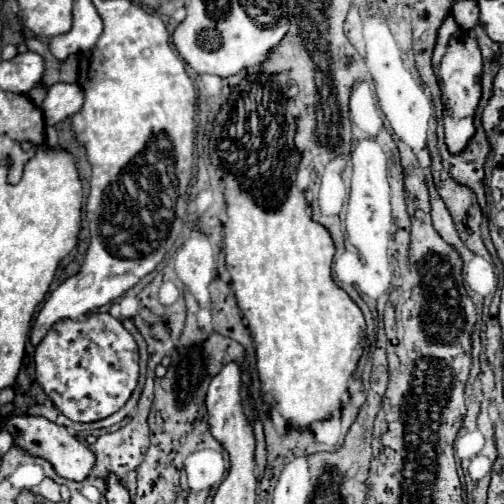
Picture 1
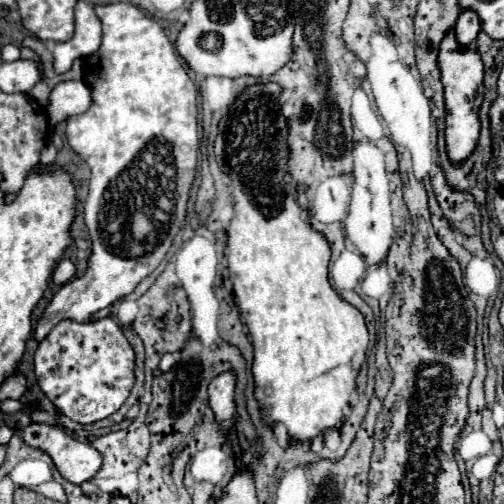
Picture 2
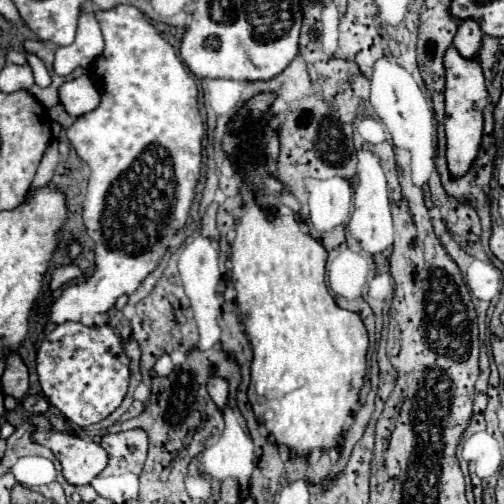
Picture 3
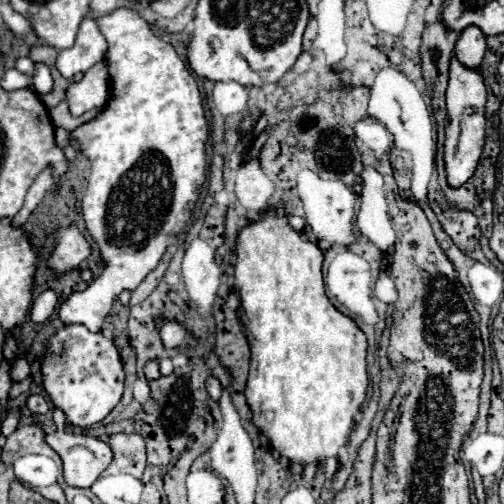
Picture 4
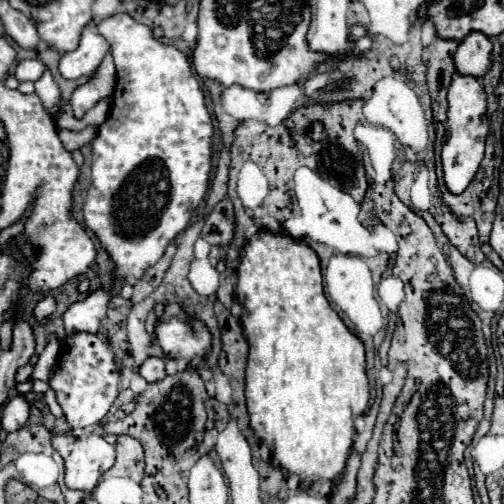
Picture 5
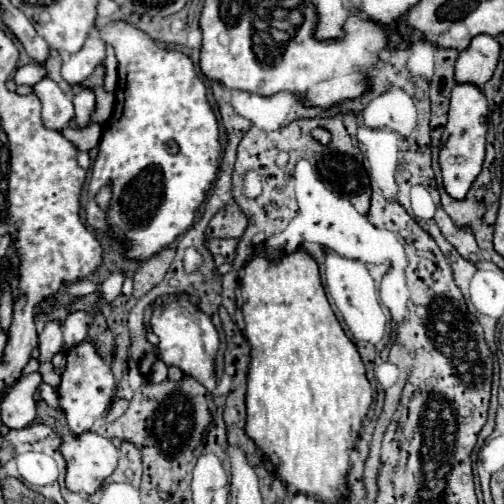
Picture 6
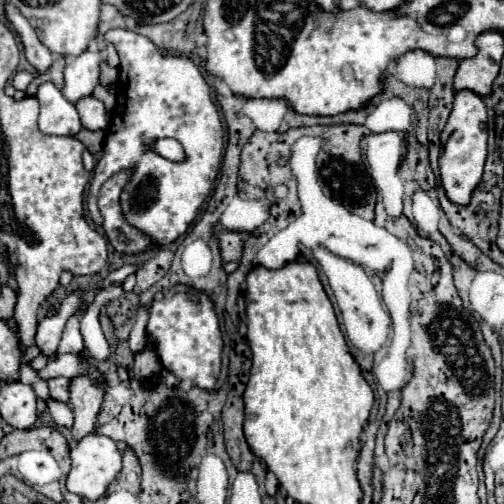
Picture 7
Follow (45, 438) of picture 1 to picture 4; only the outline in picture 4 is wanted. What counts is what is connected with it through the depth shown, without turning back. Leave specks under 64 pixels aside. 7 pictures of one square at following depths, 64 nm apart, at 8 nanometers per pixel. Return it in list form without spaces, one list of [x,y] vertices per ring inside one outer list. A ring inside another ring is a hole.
[[[56,430],[48,434],[46,440],[64,462],[66,484],[90,488],[112,462],[112,450],[106,442],[94,436],[86,436],[84,432],[73,433]]]

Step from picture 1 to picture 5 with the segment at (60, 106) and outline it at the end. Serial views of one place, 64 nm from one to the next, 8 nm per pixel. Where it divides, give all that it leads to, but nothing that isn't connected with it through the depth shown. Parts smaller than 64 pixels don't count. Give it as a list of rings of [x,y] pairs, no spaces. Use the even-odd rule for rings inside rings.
[[[108,52],[106,58],[102,60],[102,64],[98,66],[98,70],[94,72],[92,80],[74,90],[74,94],[70,98],[74,116],[82,118],[84,112],[88,112],[98,100],[112,96],[114,84],[116,84],[116,70],[114,70],[114,62],[112,62],[112,54]]]

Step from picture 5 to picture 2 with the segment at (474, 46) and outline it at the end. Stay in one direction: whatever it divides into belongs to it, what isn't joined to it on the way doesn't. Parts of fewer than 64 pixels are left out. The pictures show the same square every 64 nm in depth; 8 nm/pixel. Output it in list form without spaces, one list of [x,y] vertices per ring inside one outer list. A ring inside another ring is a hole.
[[[466,10],[466,12],[460,12],[458,16],[458,22],[456,22],[456,40],[460,46],[468,48],[476,42],[476,36],[480,32],[480,22],[478,22],[478,16],[472,12],[472,10]]]

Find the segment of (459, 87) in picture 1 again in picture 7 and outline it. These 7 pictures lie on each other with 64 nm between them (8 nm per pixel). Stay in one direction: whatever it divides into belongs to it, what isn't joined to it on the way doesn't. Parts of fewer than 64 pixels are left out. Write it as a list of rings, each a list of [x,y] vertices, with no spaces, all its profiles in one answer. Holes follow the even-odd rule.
[[[470,90],[456,92],[454,108],[448,124],[442,130],[442,154],[440,154],[440,180],[450,202],[466,206],[474,188],[482,180],[482,170],[488,154],[488,116],[480,96]]]

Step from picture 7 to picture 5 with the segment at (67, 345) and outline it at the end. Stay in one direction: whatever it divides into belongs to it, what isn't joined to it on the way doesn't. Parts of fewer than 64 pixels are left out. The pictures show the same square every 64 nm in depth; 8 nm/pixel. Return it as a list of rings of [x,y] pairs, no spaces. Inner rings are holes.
[[[92,290],[86,300],[72,304],[66,312],[64,312],[64,328],[66,334],[76,334],[76,332],[98,332],[104,316],[106,316],[106,308],[108,308],[108,300],[110,300],[110,292],[106,290]]]

